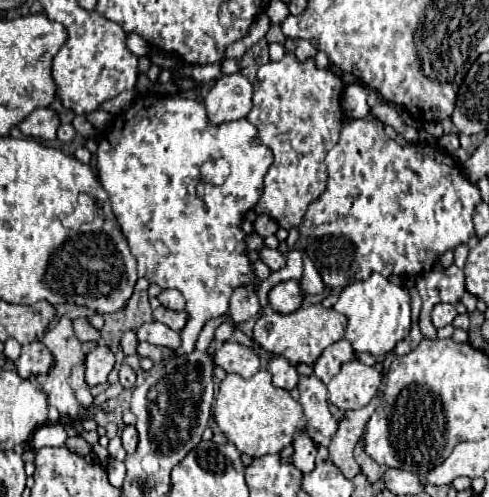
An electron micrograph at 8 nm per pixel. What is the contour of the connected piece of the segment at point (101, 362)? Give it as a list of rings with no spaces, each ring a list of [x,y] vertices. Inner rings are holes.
[[[97,346],[87,354],[85,366],[87,366],[85,382],[89,386],[103,384],[103,382],[107,382],[107,376],[115,366],[115,354],[107,346]]]

